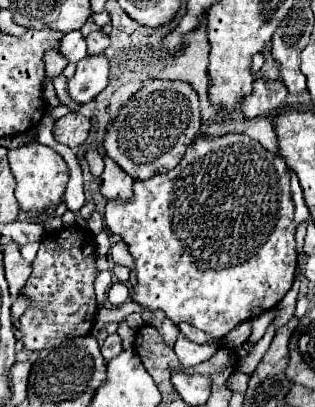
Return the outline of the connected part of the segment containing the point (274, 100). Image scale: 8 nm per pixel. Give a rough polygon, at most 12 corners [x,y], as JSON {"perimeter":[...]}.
{"perimeter":[[256,75],[242,101],[244,119],[268,117],[286,107],[282,81]]}

